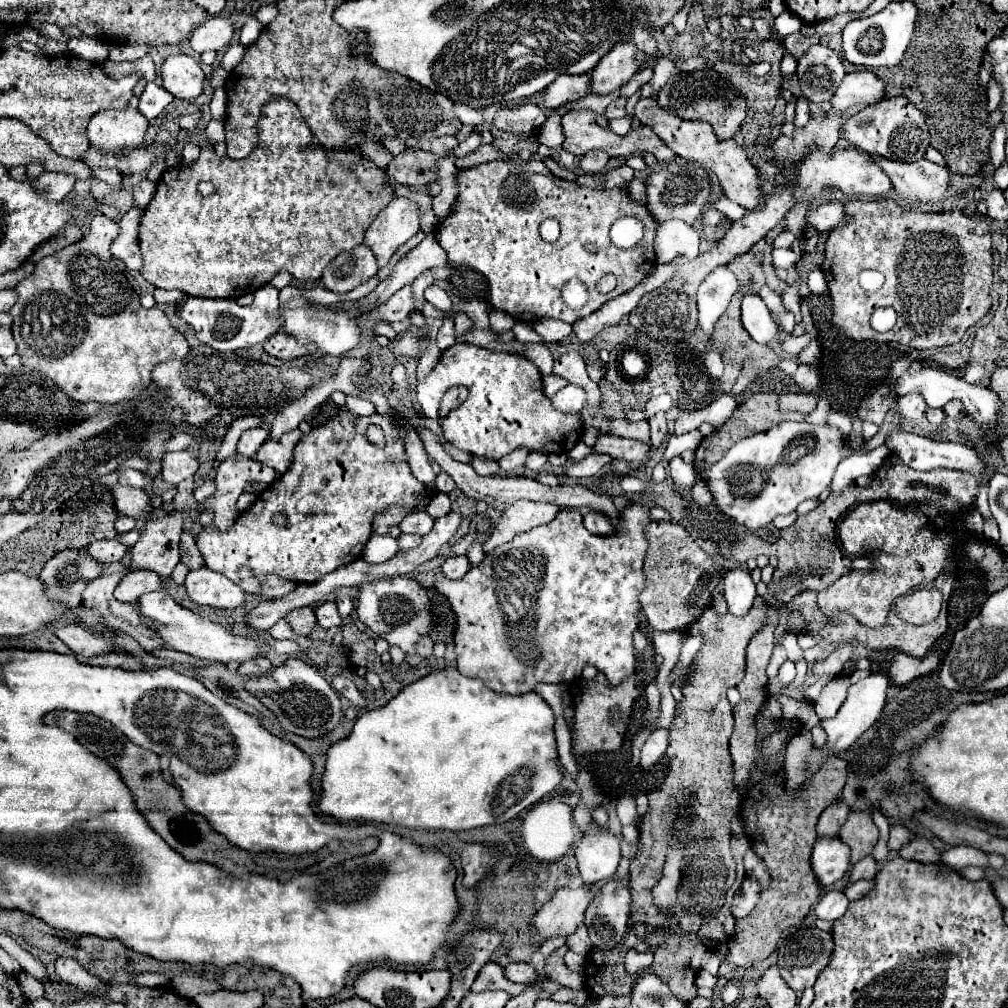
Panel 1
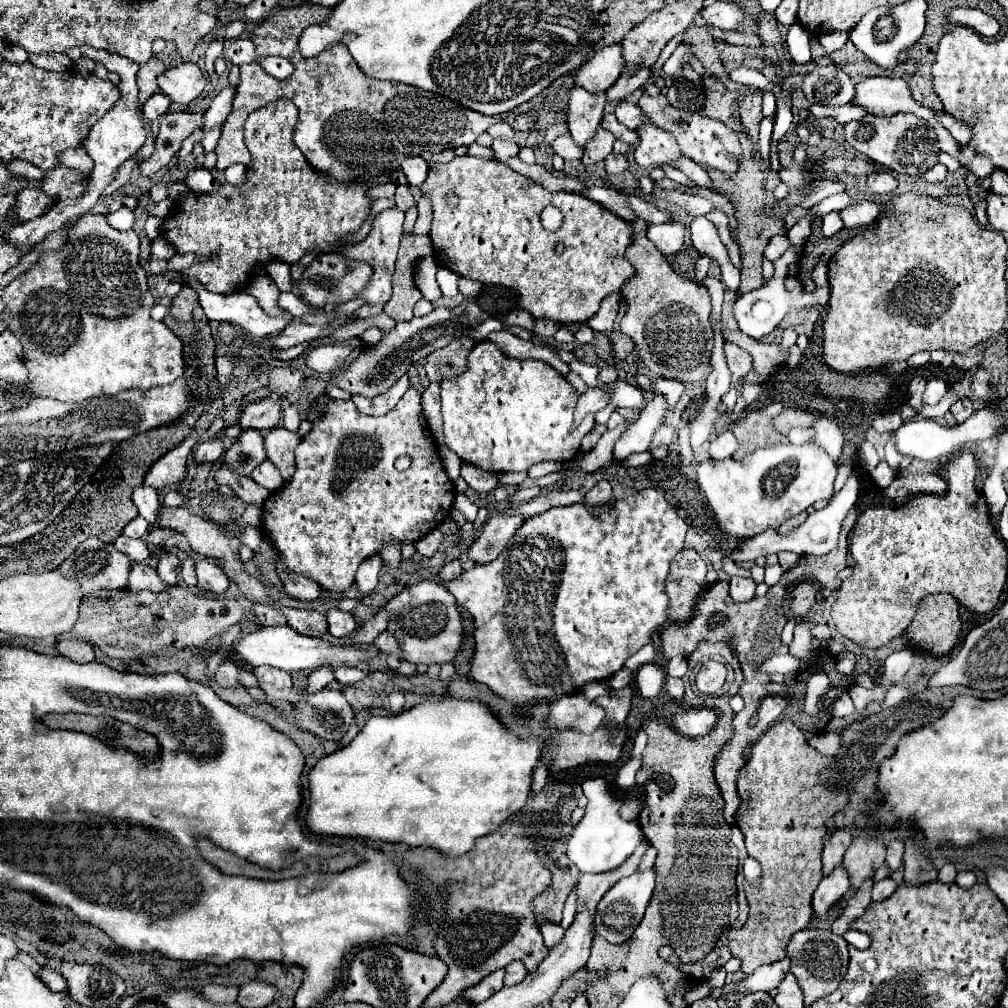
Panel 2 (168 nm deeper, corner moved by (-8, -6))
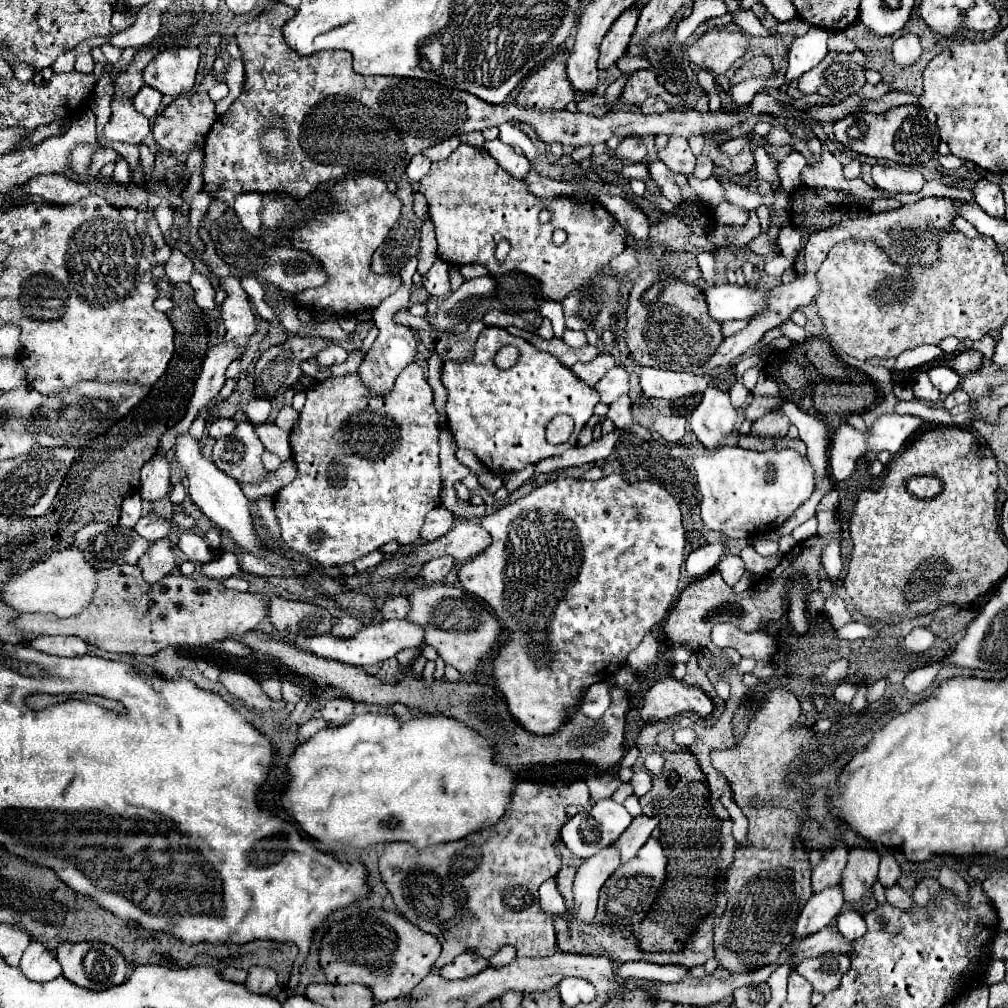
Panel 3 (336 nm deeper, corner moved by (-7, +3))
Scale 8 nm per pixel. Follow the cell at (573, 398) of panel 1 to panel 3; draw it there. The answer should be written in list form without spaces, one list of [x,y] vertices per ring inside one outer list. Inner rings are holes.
[[[612,368],[602,376],[594,390],[600,394],[600,402],[612,404],[622,394],[628,394],[628,372],[624,368]]]

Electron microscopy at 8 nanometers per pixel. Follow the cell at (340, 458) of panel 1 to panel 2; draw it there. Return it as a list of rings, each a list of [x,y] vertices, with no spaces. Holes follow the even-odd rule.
[[[409,387],[407,393],[401,397],[401,401],[389,413],[385,413],[381,417],[363,415],[361,411],[355,409],[355,405],[353,405],[351,399],[347,399],[347,401],[331,399],[327,403],[327,407],[325,407],[325,413],[319,419],[313,421],[313,427],[311,427],[309,435],[305,435],[301,439],[301,443],[297,445],[295,459],[297,459],[297,471],[295,471],[293,479],[289,483],[285,483],[283,489],[273,491],[271,497],[263,505],[263,531],[265,531],[265,537],[269,537],[269,541],[279,549],[279,553],[281,553],[281,557],[283,557],[283,561],[285,561],[285,565],[289,569],[313,577],[323,589],[327,589],[331,593],[343,593],[345,589],[349,589],[355,583],[355,571],[361,565],[361,561],[365,561],[365,559],[373,557],[375,553],[379,553],[385,543],[399,543],[399,545],[415,543],[423,535],[427,535],[431,529],[435,529],[437,525],[441,525],[451,515],[451,507],[453,507],[453,499],[455,499],[455,485],[449,479],[449,475],[445,473],[445,469],[441,467],[441,457],[439,457],[437,445],[433,441],[433,435],[429,433],[427,421],[425,421],[423,411],[421,411],[421,393],[415,387]],[[399,455],[409,455],[411,457],[413,463],[411,463],[411,467],[407,471],[397,471],[395,469],[393,461]]]

